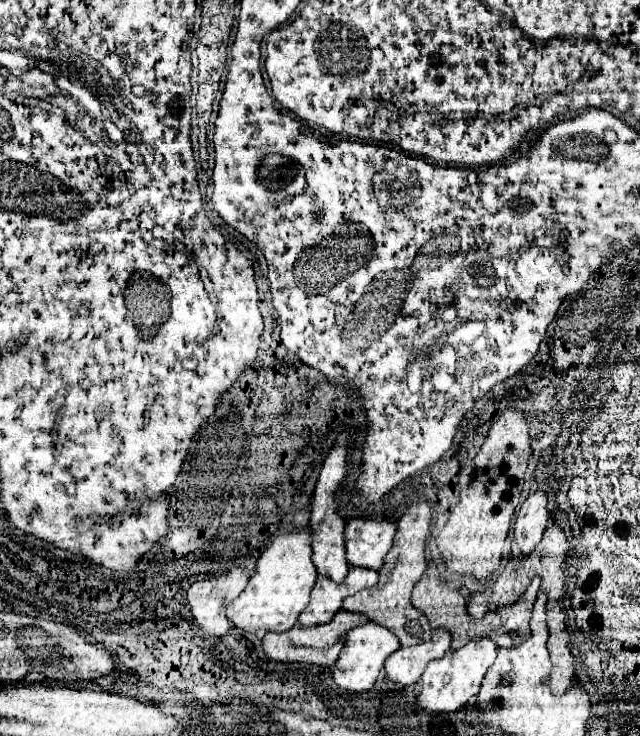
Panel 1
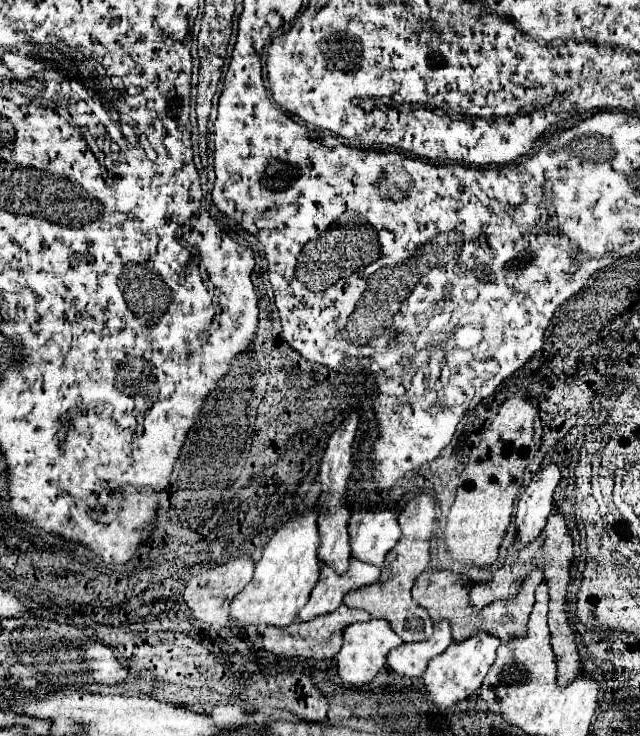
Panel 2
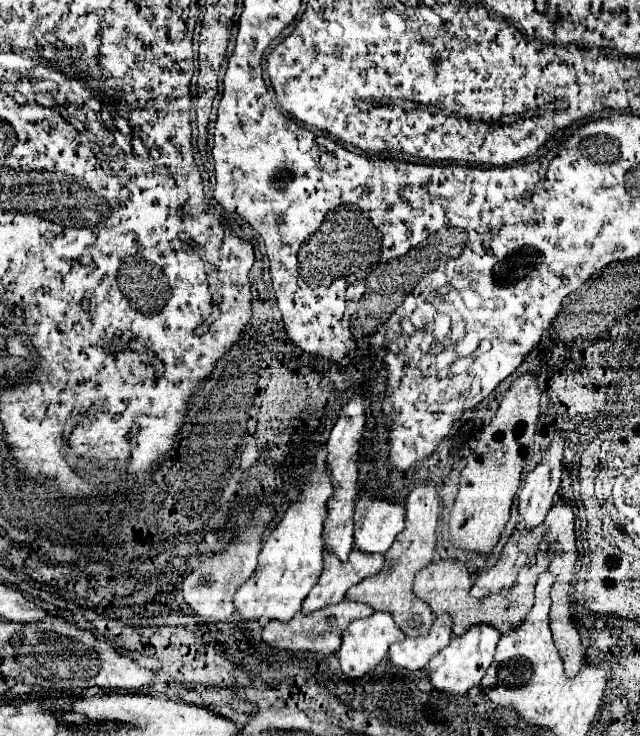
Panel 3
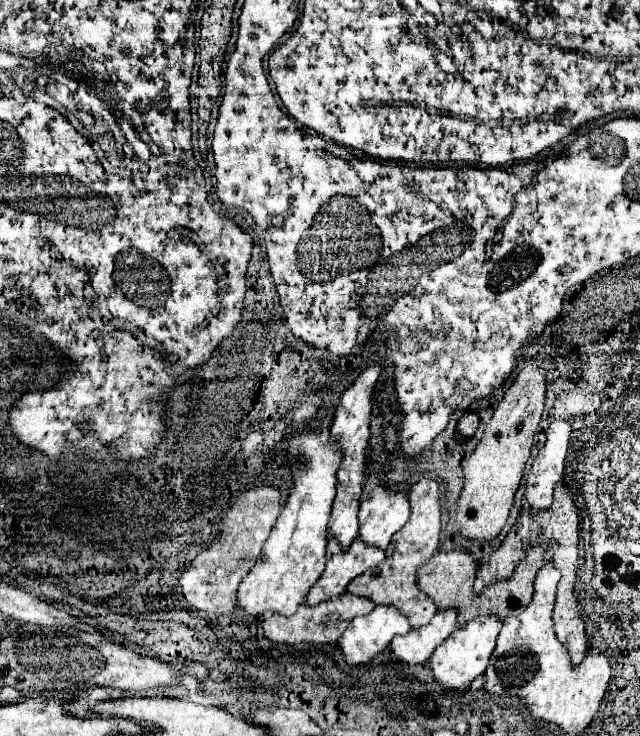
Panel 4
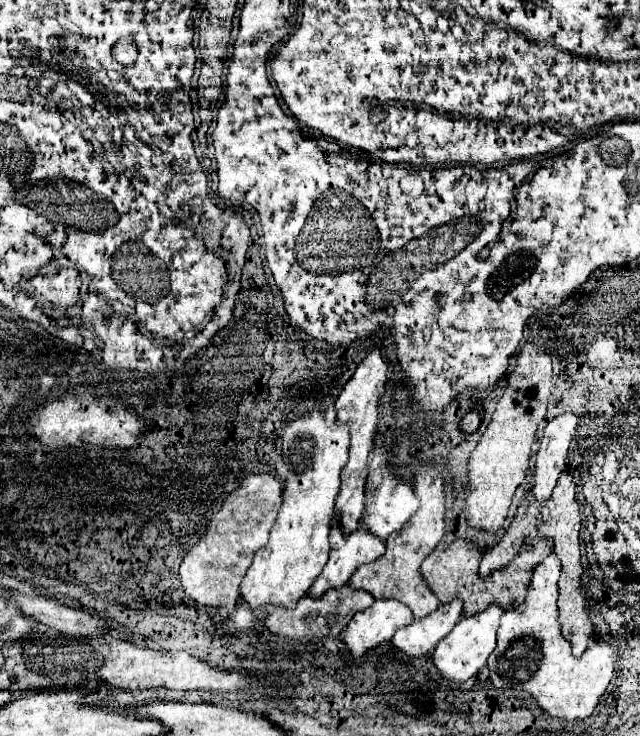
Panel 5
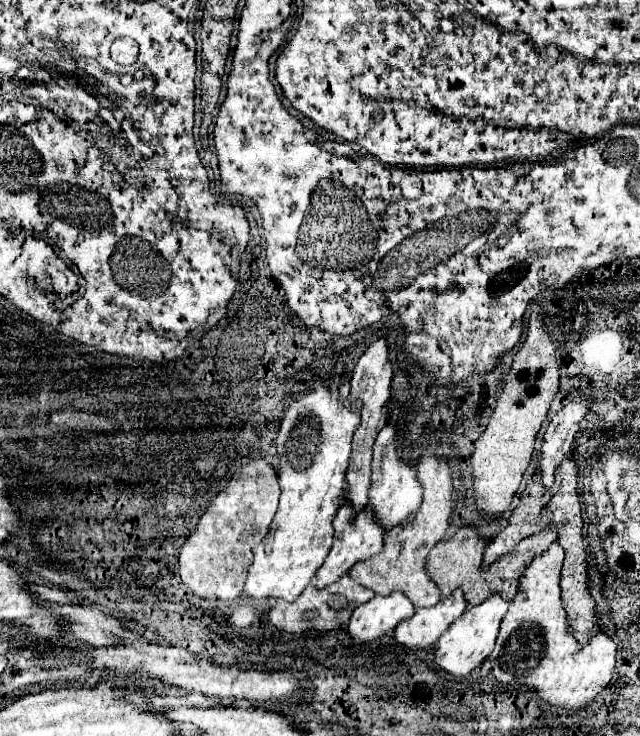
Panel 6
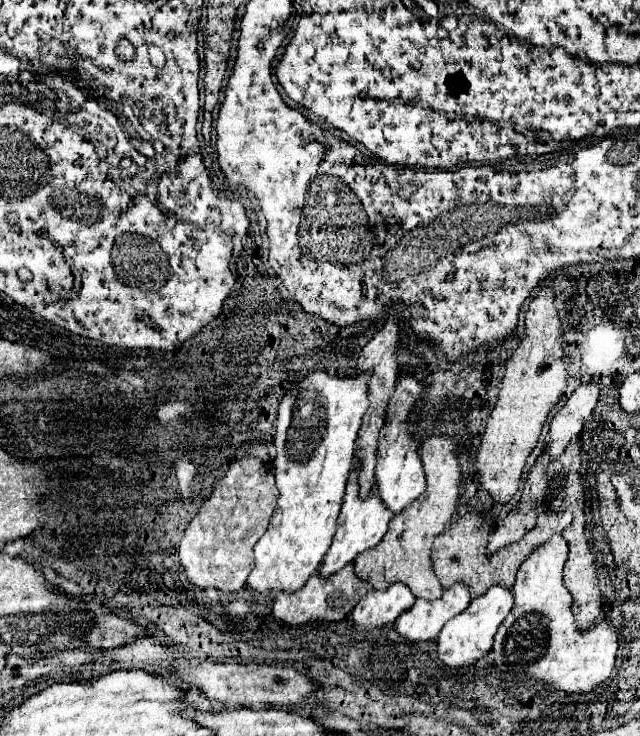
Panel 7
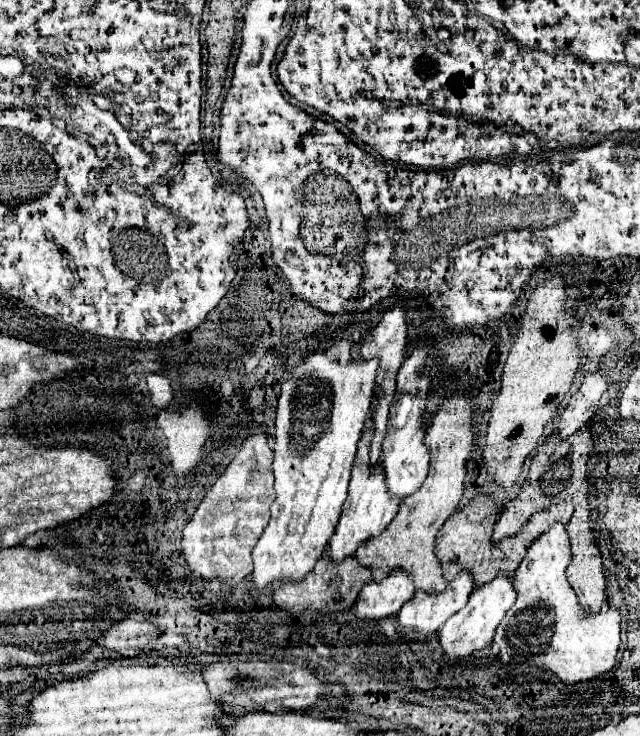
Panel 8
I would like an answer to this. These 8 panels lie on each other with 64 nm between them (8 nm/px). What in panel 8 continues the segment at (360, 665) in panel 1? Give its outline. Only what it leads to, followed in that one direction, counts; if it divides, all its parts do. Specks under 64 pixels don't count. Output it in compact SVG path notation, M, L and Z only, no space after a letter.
M392 568L382 580L374 580L360 590L352 610L360 618L384 618L396 614L406 600L414 594L412 576L408 572Z

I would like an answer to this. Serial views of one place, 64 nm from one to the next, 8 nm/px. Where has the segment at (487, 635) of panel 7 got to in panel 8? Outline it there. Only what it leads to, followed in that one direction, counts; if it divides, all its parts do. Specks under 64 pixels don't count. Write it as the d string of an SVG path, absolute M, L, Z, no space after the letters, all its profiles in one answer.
M504 572L496 574L488 584L482 584L480 588L474 588L470 594L468 604L456 612L452 618L446 620L446 624L440 628L440 644L448 658L468 658L472 652L488 646L494 638L494 632L504 618L504 614L512 608L516 602L516 588L514 578L506 576Z

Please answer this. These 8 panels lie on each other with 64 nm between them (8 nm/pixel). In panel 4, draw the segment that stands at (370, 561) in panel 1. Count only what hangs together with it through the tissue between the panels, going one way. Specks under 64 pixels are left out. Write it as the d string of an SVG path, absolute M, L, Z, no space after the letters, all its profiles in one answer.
M370 472L362 492L360 506L360 532L366 544L386 548L392 534L398 532L410 518L408 492L394 492L380 484L376 472Z

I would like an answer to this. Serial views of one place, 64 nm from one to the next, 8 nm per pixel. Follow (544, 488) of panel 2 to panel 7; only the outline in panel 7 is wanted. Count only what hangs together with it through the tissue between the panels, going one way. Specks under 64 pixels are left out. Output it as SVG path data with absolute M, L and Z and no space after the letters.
M598 384L580 386L564 404L564 408L552 418L548 432L548 452L552 458L560 456L566 444L582 432L584 422L592 416L592 410L598 402L600 388Z

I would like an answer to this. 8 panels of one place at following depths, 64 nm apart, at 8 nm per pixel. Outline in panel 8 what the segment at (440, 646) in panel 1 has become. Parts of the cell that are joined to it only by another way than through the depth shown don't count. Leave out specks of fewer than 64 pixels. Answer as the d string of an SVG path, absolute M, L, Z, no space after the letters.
M464 570L448 582L444 592L428 594L416 590L412 600L408 600L408 604L404 604L404 608L398 612L398 620L404 628L416 628L422 634L436 632L452 614L466 606L472 590L472 574Z

